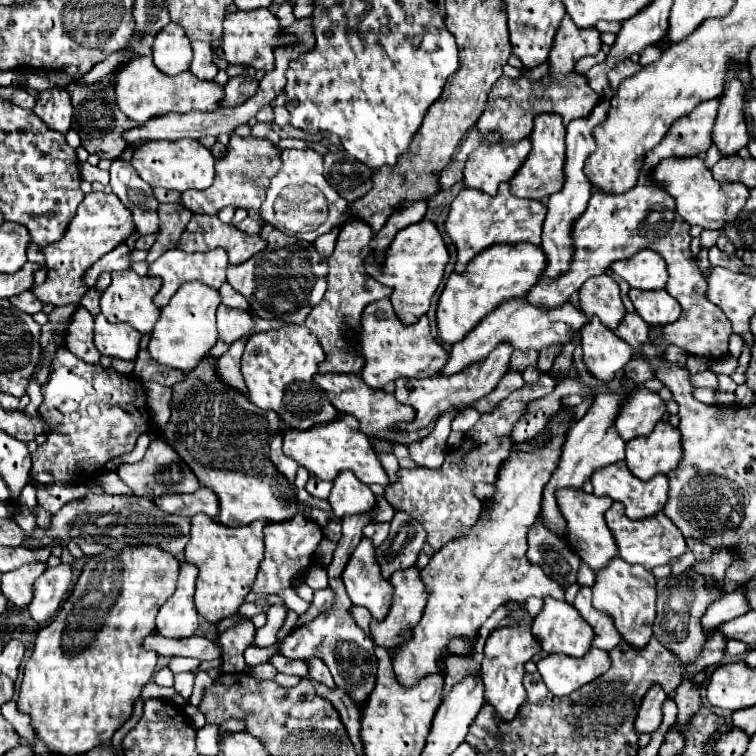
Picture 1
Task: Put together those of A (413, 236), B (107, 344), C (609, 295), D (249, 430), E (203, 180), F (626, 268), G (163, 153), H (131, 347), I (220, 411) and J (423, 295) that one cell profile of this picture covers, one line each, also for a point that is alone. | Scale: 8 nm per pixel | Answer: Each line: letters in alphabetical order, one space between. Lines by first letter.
A J
B H
C
D I
E G
F

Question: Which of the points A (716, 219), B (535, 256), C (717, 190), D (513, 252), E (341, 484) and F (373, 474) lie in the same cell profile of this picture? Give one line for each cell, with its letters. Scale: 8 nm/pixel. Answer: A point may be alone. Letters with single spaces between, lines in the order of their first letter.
A C
B D
E
F

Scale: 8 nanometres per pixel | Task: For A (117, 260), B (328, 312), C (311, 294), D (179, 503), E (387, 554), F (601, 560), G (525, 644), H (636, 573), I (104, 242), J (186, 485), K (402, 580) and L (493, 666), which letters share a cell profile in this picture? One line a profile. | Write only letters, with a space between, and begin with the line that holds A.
A
B
C
D
E
F
G L
H
I
J
K

